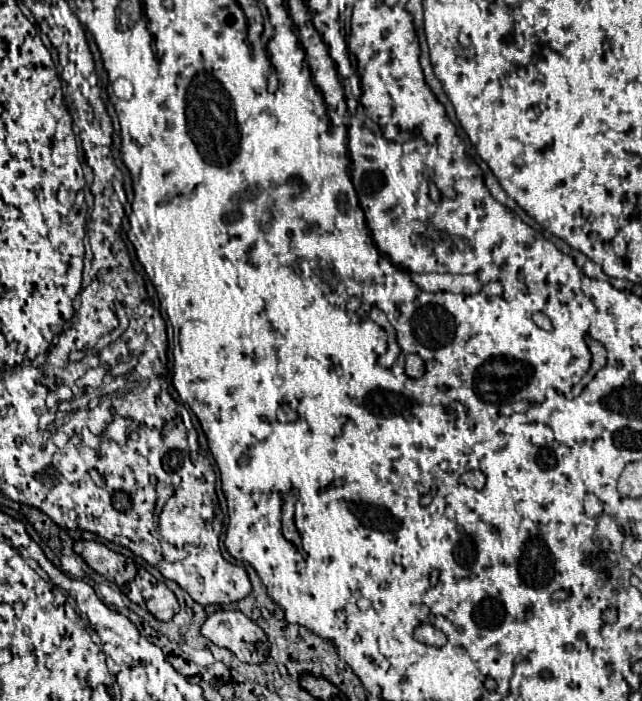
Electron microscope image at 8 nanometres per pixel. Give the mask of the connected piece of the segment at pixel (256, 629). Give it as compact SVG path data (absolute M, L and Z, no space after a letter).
M215 611L207 617L201 633L215 645L227 647L245 663L263 663L269 645L263 629L241 611Z

